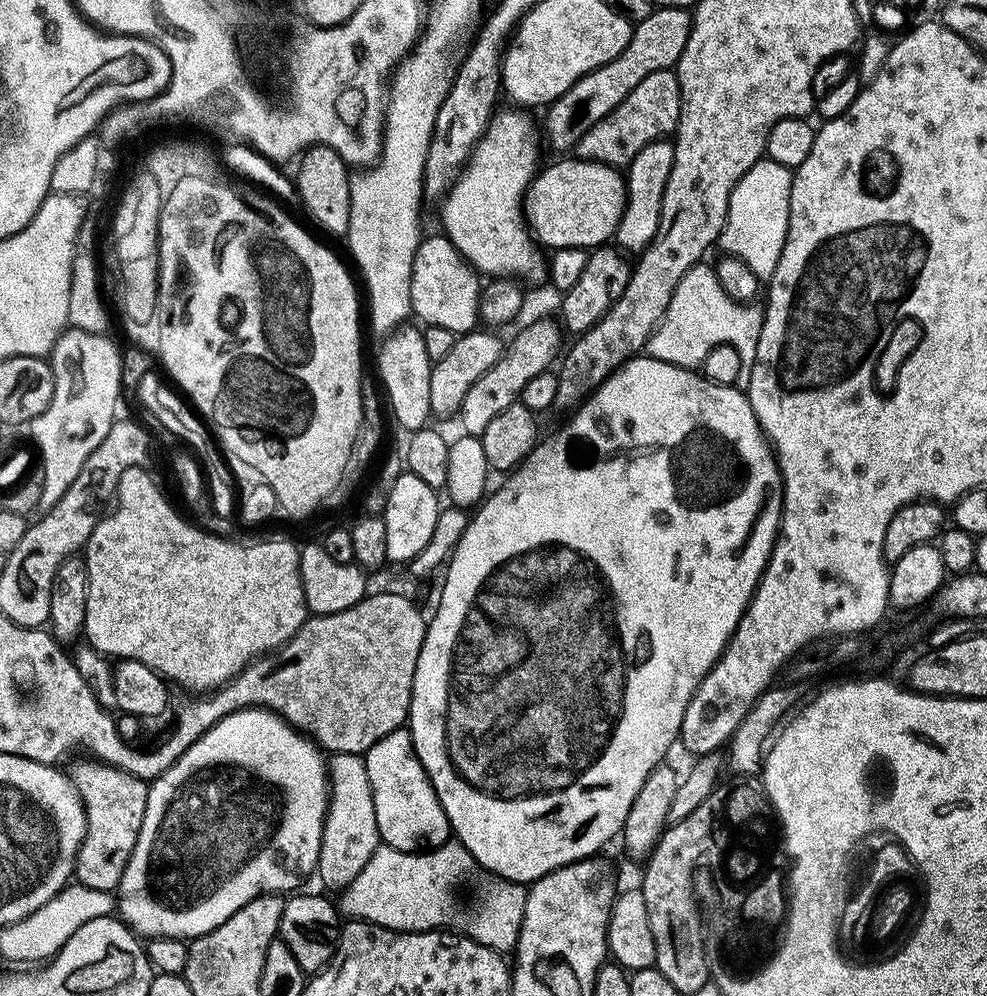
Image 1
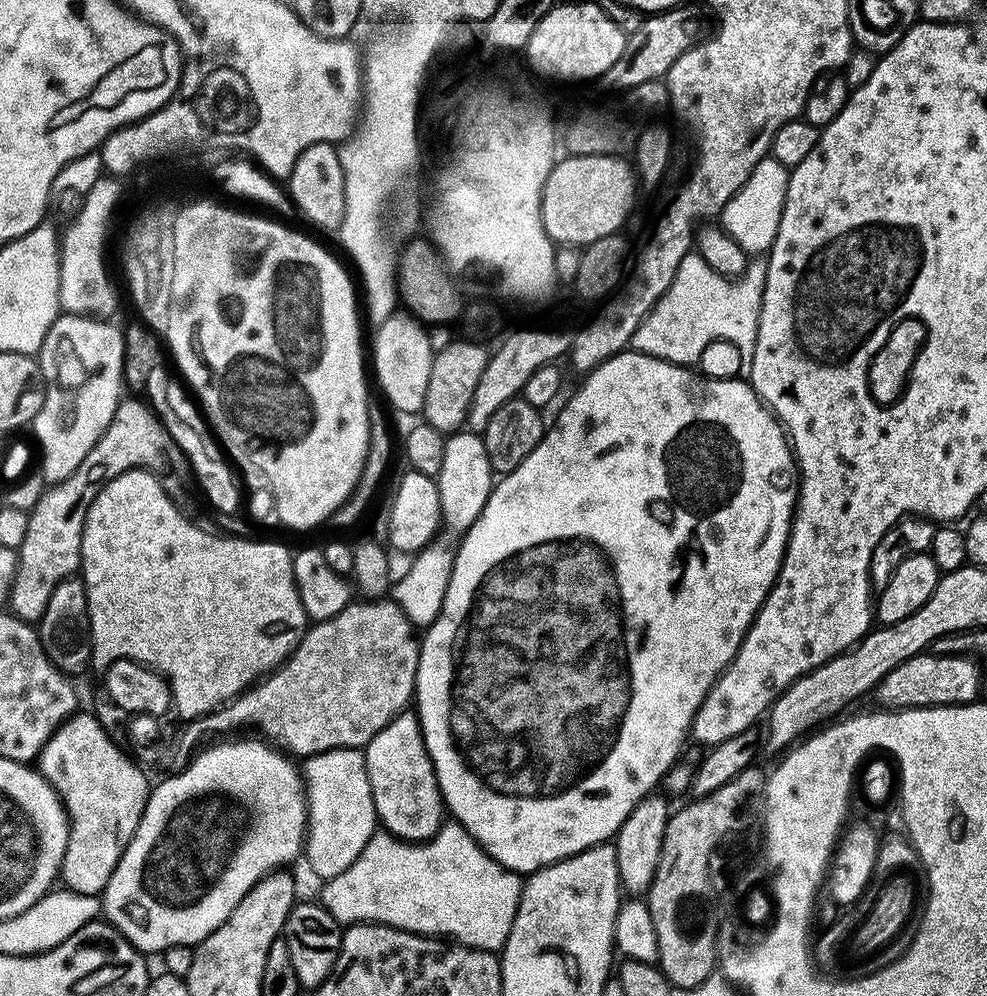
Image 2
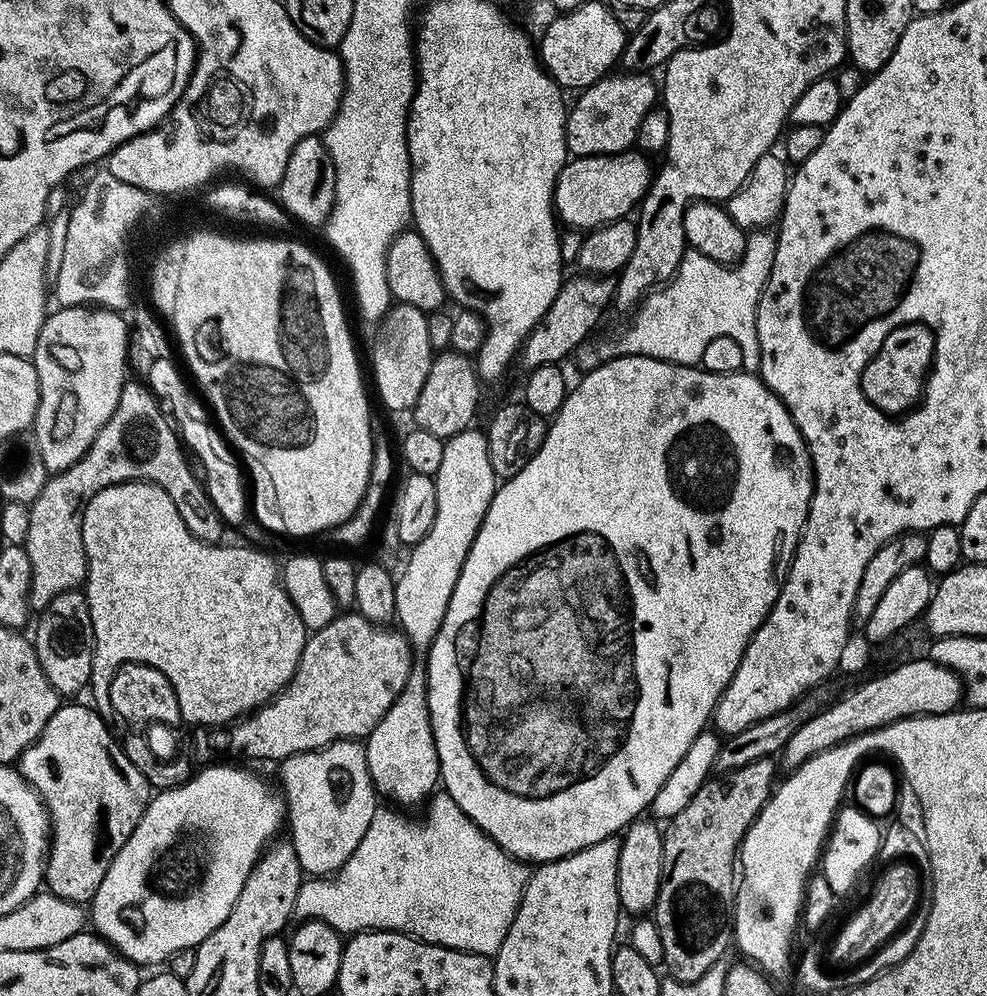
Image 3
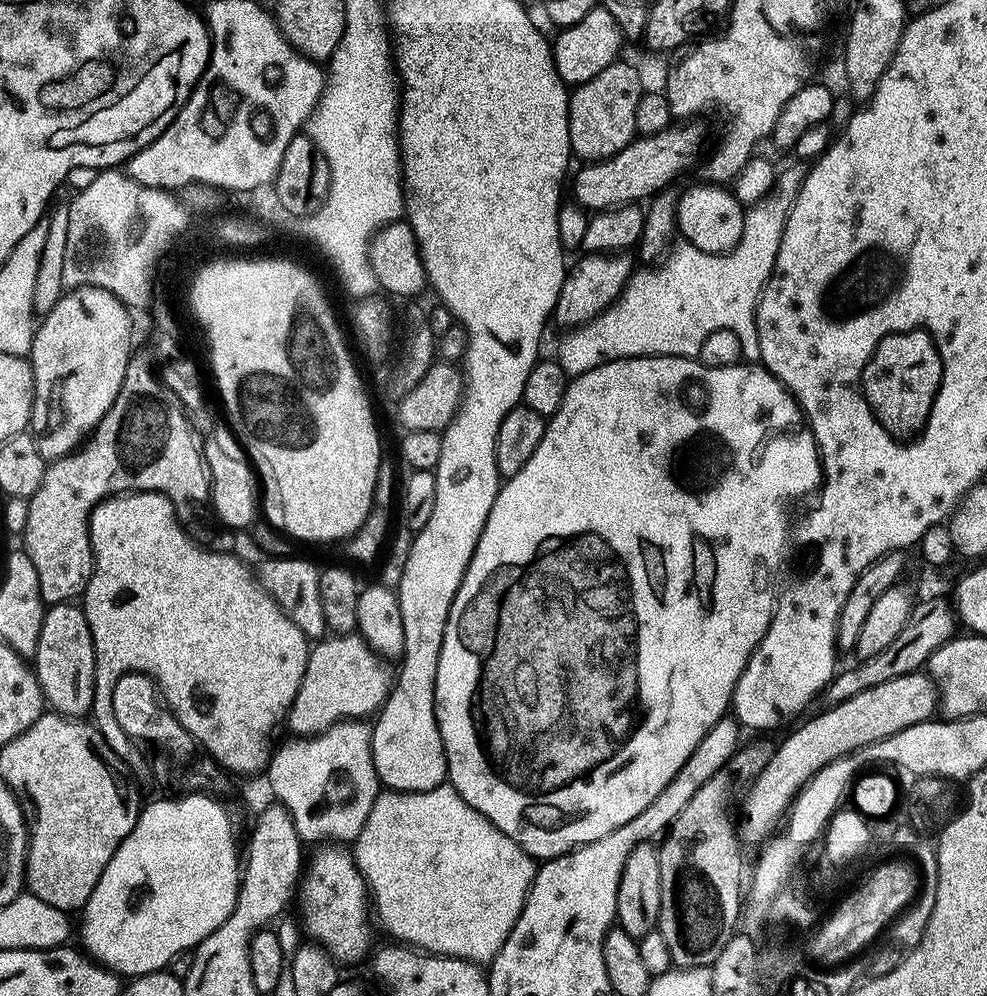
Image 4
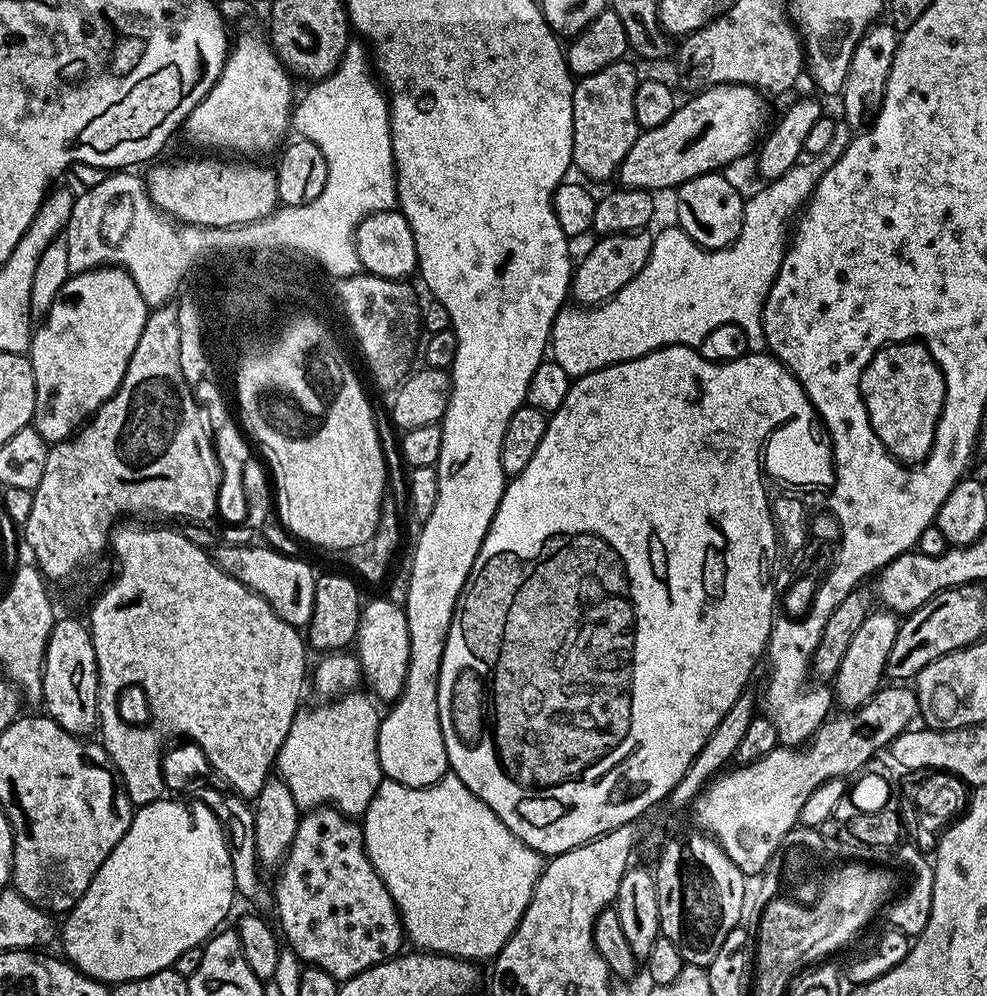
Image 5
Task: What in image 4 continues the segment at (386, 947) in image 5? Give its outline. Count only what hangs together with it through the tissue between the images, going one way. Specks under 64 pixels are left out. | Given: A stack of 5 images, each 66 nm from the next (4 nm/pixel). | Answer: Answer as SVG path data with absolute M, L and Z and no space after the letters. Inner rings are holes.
M336 842L317 847L313 851L317 852L307 857L298 883L299 919L302 921L303 935L326 949L333 961L340 966L358 963L374 948L368 884L358 870L355 855L344 848L347 847ZM340 944L345 944L345 948L340 948Z

